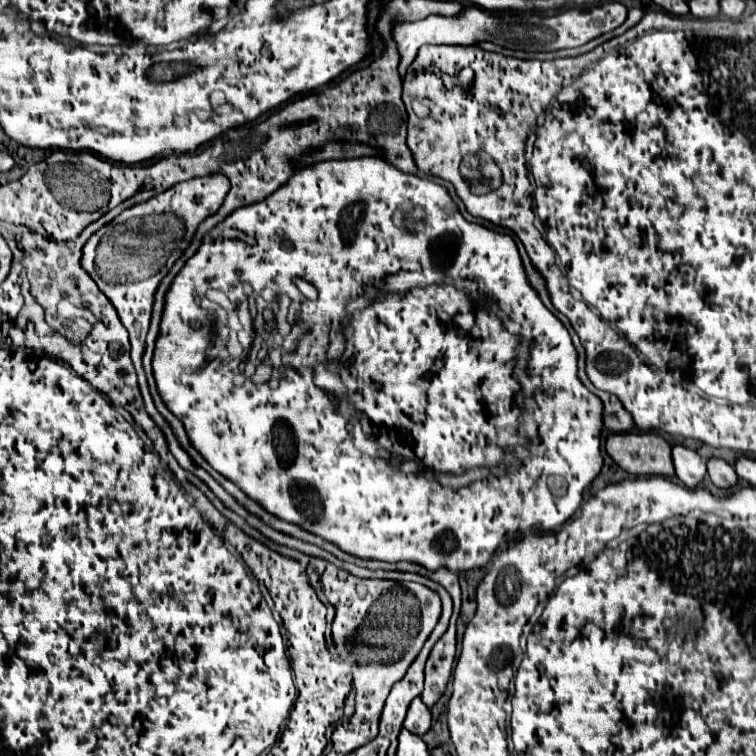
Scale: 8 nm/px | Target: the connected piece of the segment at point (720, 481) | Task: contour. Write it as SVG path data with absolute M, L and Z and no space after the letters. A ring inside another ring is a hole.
M709 459L707 461L707 473L719 489L729 489L729 487L737 485L735 469L729 463L725 463L723 459Z

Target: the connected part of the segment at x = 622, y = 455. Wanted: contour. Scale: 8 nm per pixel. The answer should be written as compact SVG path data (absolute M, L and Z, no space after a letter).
M615 433L607 439L607 453L631 475L675 477L671 445L657 433Z

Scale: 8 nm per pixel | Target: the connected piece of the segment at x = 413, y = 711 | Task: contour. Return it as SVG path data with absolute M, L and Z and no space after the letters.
M415 697L411 701L403 725L411 733L417 733L417 735L425 735L429 731L429 727L431 727L431 709L427 705L423 705L421 697Z

